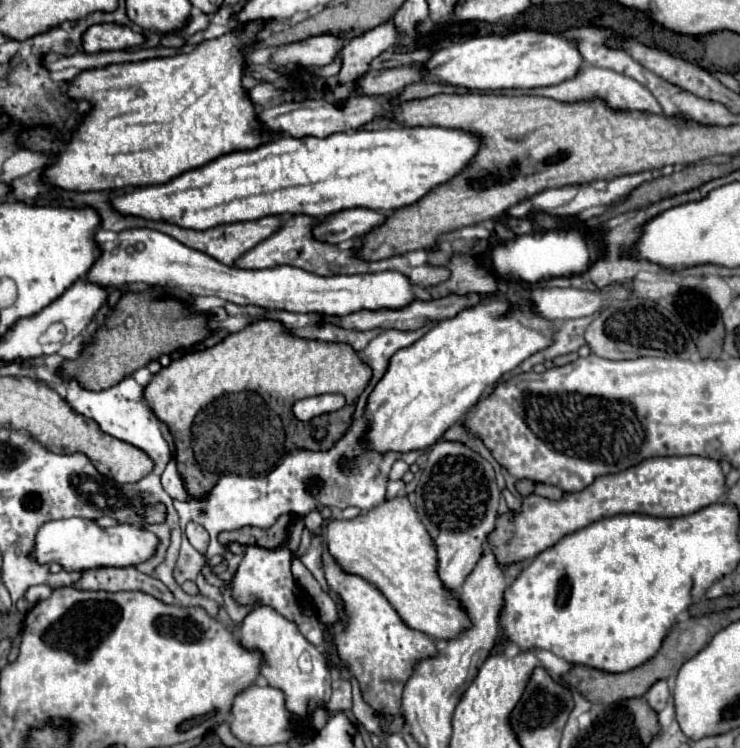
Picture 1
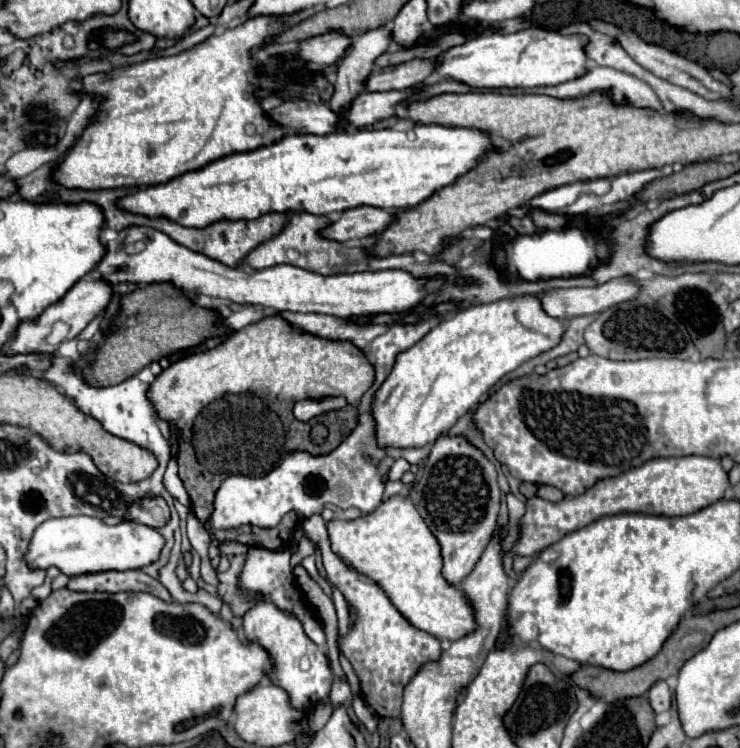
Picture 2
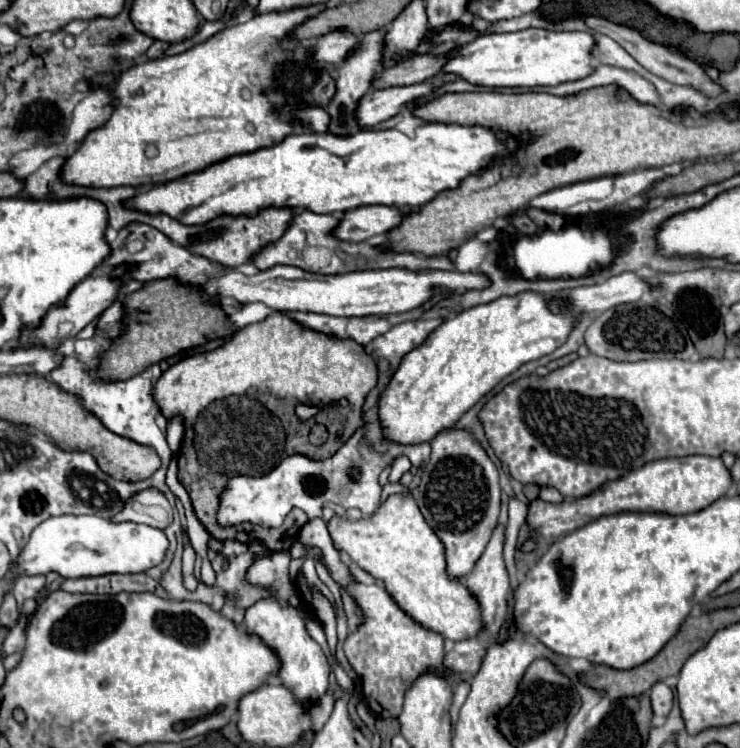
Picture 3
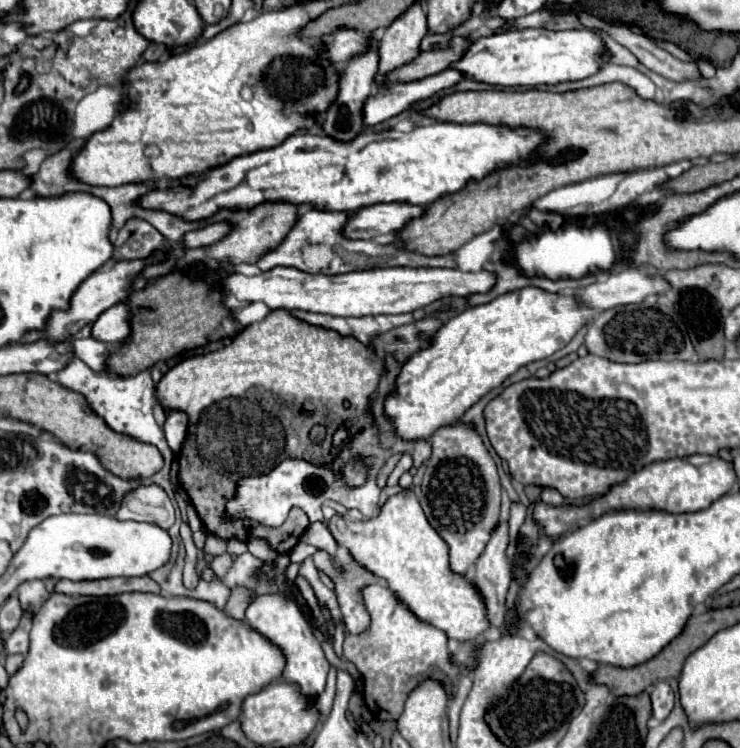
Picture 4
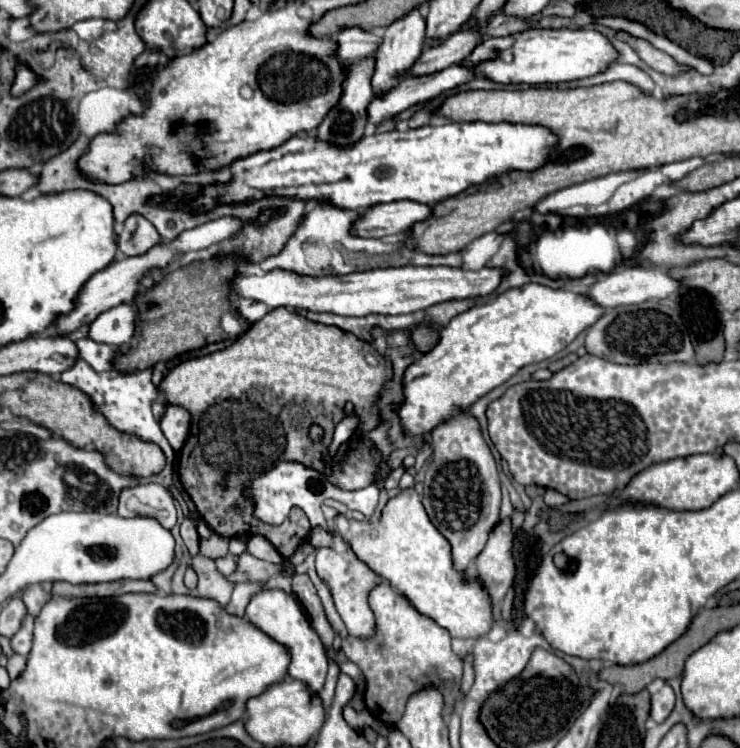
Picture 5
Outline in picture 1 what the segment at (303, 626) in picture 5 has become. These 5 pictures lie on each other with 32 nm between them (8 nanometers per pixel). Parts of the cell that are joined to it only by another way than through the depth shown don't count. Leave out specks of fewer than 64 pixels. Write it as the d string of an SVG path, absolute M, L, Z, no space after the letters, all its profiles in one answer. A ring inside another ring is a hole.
M256 604L248 612L240 628L240 642L248 650L260 650L264 654L262 676L268 680L270 686L280 688L286 694L286 708L290 712L294 712L300 718L304 718L306 712L306 728L308 728L310 714L318 706L326 706L326 702L330 700L332 672L328 668L328 678L326 678L328 658L324 656L324 652L302 636L296 622L290 622L288 618L284 618L272 606L266 604Z

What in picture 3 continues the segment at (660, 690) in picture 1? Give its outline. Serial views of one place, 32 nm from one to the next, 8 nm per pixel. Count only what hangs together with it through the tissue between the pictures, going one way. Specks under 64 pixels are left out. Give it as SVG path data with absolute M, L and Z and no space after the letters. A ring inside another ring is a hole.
M656 682L652 686L650 700L652 700L654 716L668 716L668 712L672 710L672 704L674 704L674 694L664 682Z

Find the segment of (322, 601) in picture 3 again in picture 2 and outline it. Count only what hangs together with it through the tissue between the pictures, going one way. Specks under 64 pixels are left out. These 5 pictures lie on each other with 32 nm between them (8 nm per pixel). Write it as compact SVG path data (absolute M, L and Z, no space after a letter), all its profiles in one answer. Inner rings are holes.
M298 566L294 568L294 578L296 582L302 586L302 590L308 594L308 600L310 604L316 608L316 616L318 620L322 622L324 626L324 632L326 632L326 638L328 638L328 658L330 658L330 666L334 670L334 674L348 682L348 678L344 676L340 664L338 664L338 632L336 632L336 610L334 610L334 604L332 600L320 590L320 586L308 576L308 572Z

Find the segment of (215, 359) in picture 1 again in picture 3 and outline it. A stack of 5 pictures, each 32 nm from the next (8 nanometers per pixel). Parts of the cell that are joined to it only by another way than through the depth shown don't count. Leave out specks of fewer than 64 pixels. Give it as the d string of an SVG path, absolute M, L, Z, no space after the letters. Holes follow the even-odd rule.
M272 312L262 322L236 330L224 346L188 356L188 360L180 360L168 368L154 384L154 400L166 418L180 414L186 420L186 436L178 452L178 478L190 494L196 516L206 530L222 542L238 540L250 544L258 540L272 552L288 550L308 522L304 512L298 512L298 520L288 516L278 528L254 526L250 522L242 522L242 526L218 526L214 514L222 486L238 474L268 474L290 454L330 458L342 444L338 438L348 438L362 426L362 406L376 382L378 364L364 346L350 338L342 340L306 328L284 312ZM342 398L348 400L348 408L338 404ZM302 402L320 410L310 420L300 420L298 424L294 408ZM318 424L328 432L322 444L310 442L310 432Z

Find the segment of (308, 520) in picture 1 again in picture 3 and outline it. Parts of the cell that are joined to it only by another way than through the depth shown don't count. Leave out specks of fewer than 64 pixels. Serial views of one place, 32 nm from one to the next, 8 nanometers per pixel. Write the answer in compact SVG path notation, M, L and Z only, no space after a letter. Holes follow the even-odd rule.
M320 518L310 520L302 532L300 542L308 546L318 546L324 554L326 566L330 570L330 576L348 588L348 592L356 598L360 604L366 622L360 626L358 632L350 632L344 642L344 654L356 674L362 678L362 690L364 690L364 702L366 706L378 716L378 718L398 718L402 712L402 702L406 690L420 678L422 674L434 670L440 676L450 676L450 672L444 670L444 638L442 634L434 630L426 630L424 626L418 626L388 594L382 582L376 584L352 584L350 570L340 562L338 550L334 548L334 542L330 538L330 532L326 528L326 522Z

